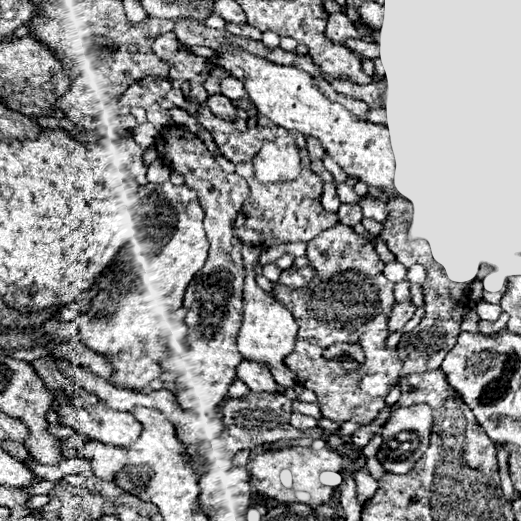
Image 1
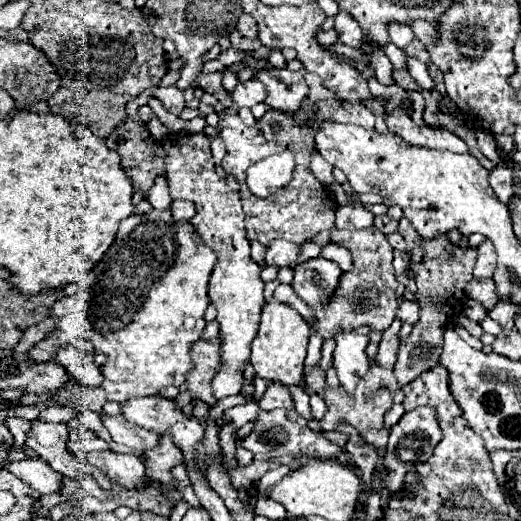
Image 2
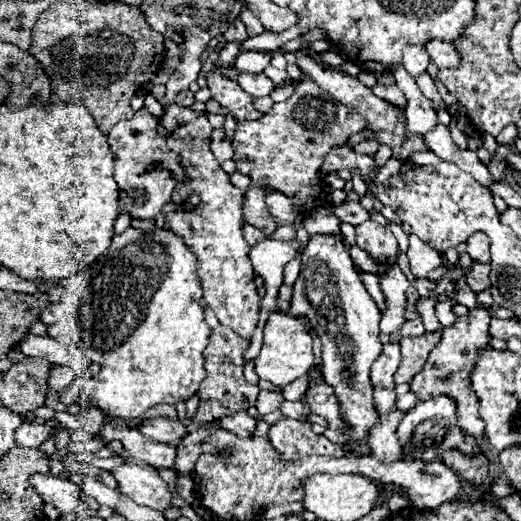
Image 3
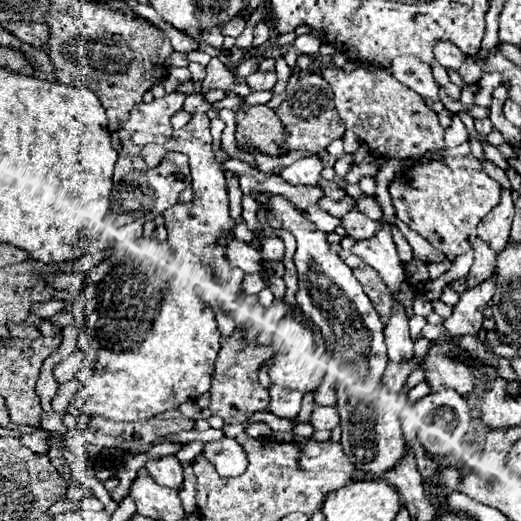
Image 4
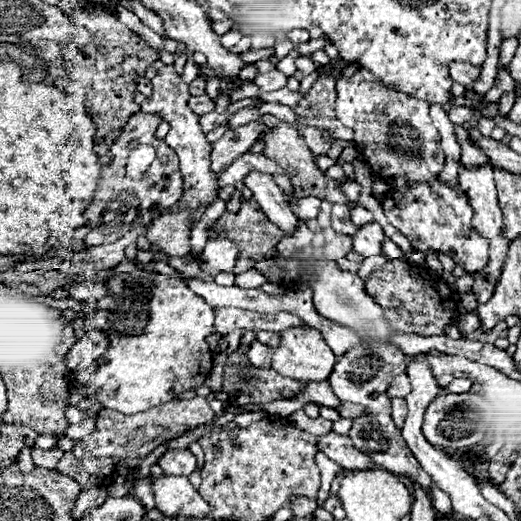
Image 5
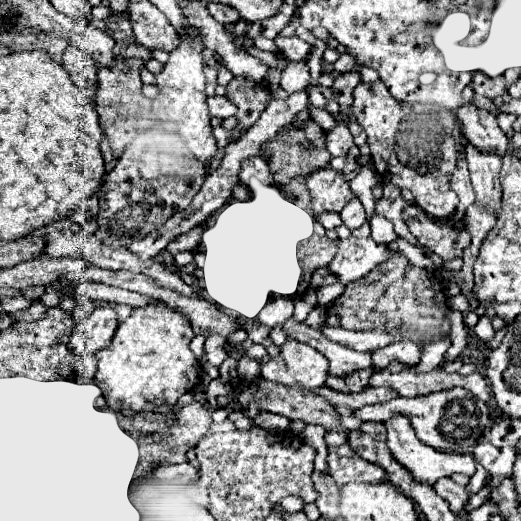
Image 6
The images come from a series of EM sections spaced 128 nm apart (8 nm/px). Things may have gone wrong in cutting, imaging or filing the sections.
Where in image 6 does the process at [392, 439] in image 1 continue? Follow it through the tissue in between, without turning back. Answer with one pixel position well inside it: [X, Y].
[451, 420]

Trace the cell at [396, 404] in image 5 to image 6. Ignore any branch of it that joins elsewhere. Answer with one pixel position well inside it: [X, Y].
[426, 465]

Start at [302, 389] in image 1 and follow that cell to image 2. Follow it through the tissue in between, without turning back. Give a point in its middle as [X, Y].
[318, 408]

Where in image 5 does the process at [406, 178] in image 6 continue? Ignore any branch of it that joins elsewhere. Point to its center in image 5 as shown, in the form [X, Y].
[395, 135]

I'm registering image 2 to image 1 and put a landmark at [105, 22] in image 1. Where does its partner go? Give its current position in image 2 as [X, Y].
[111, 30]

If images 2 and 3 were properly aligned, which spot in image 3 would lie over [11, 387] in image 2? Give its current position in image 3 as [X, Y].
[13, 392]

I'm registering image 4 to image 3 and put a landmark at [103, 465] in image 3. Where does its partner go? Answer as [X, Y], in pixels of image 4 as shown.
[101, 468]

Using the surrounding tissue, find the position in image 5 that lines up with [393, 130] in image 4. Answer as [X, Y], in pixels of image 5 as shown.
[389, 133]

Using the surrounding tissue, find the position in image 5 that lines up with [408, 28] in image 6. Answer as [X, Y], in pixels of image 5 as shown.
[400, 24]

